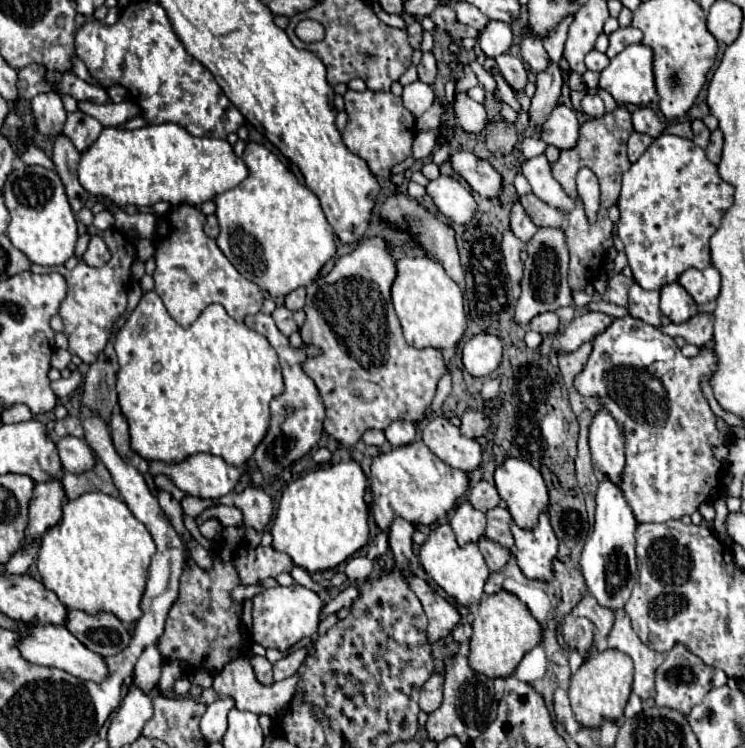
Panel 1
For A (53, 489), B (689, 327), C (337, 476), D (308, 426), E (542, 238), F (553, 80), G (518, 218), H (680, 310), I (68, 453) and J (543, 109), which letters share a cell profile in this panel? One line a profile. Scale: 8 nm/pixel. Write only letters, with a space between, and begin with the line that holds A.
A
B
C
D
E
F J
G
H
I

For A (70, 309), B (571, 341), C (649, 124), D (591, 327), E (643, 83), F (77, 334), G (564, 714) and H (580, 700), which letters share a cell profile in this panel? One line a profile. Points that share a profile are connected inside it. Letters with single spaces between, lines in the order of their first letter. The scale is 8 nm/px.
A F
B D
C
E
G
H

